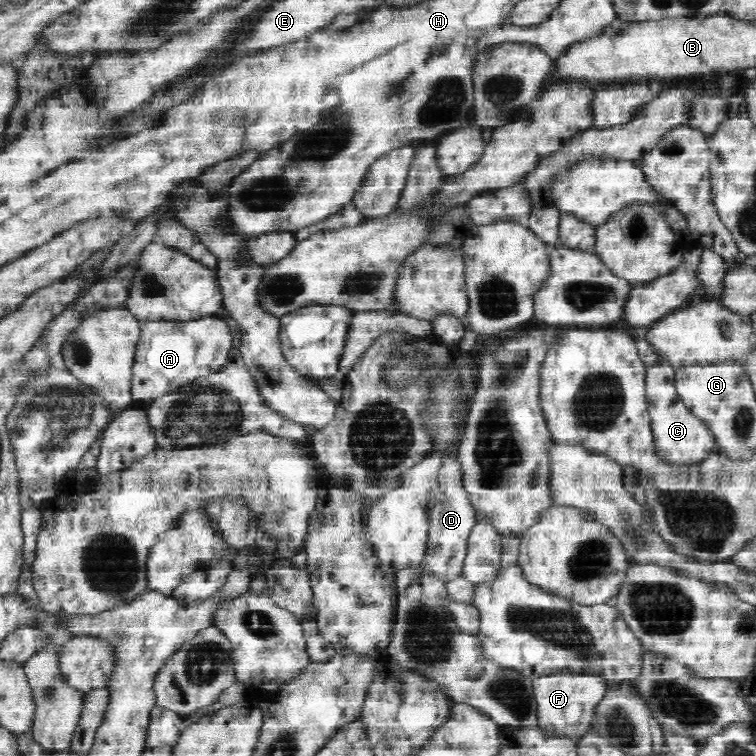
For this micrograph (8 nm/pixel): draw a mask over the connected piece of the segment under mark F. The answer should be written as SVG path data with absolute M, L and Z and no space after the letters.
M556 671L534 679L534 696L537 700L539 728L548 735L579 738L586 734L592 722L594 706L600 702L608 688L608 682L599 674Z

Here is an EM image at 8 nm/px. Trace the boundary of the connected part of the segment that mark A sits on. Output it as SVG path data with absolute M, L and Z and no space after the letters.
M216 315L188 320L142 321L132 366L131 397L134 401L156 400L198 378L215 373L228 360L232 338L226 321Z

